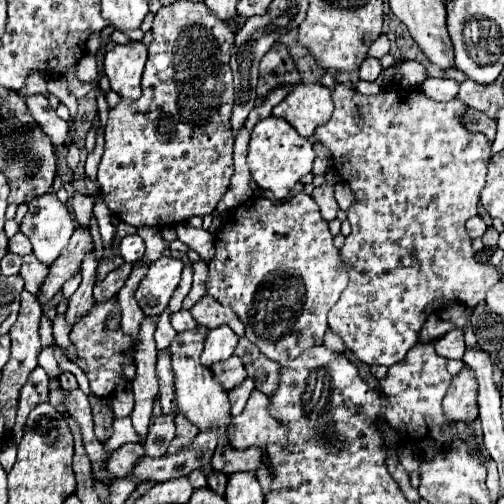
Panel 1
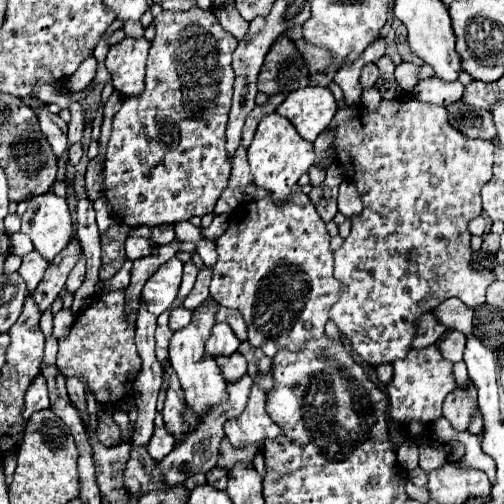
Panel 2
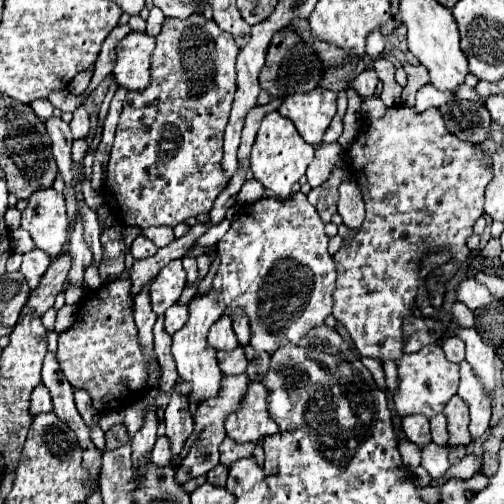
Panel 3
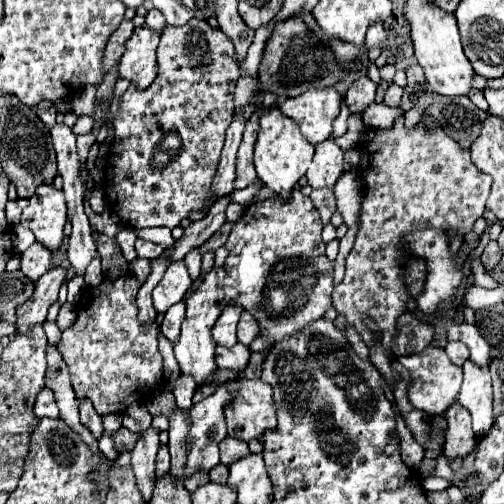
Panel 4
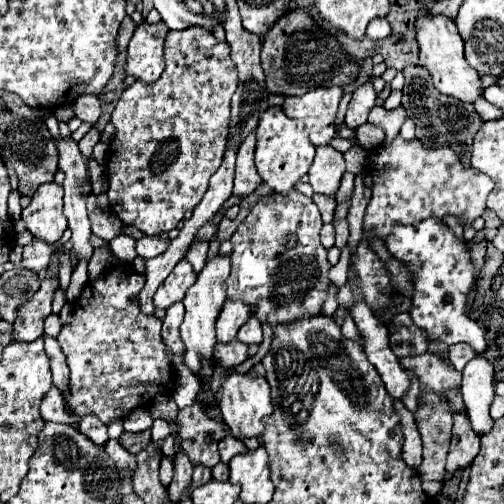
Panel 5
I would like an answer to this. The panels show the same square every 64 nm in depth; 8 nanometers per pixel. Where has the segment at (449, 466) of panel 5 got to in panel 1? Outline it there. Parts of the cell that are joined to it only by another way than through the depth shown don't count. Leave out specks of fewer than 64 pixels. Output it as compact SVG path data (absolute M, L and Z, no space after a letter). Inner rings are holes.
M464 368L450 384L444 396L444 414L450 422L474 422L478 418L476 404L476 378Z

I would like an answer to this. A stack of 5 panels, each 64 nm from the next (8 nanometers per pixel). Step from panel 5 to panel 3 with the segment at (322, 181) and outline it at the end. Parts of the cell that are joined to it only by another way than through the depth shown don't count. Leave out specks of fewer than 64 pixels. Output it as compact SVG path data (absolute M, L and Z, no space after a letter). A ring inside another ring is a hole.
M334 142L334 144L320 144L316 148L316 156L314 156L314 160L312 160L312 164L308 166L308 172L306 172L308 184L312 188L324 184L330 178L332 170L340 164L342 154L344 154L344 150L342 150L342 146L338 142Z

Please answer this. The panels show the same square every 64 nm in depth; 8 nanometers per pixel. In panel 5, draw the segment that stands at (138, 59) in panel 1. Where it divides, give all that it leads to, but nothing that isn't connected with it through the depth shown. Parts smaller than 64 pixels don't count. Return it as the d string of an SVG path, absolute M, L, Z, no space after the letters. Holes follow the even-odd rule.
M142 22L130 44L128 44L128 62L126 74L136 76L142 82L156 82L164 72L164 42L168 36L168 26L164 22L148 24Z

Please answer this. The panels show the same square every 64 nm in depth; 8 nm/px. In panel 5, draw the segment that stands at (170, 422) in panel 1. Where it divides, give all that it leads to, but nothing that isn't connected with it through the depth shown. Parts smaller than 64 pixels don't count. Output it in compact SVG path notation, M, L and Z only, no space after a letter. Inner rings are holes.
M162 458L162 462L160 462L160 482L164 486L168 486L172 482L172 476L174 476L174 464L170 462L170 458Z

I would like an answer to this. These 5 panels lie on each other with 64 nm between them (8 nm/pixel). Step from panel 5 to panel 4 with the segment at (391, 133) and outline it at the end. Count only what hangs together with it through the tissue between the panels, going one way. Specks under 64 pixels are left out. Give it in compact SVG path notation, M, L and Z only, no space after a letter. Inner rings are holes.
M370 104L362 116L364 124L370 128L390 128L396 118L400 118L398 108L390 108L386 104Z

